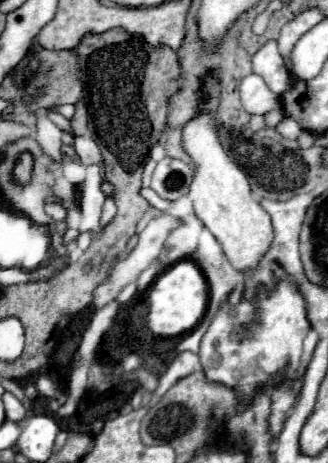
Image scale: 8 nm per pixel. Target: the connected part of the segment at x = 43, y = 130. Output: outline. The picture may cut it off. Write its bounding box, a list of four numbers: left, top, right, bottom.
[34,109,62,169]

